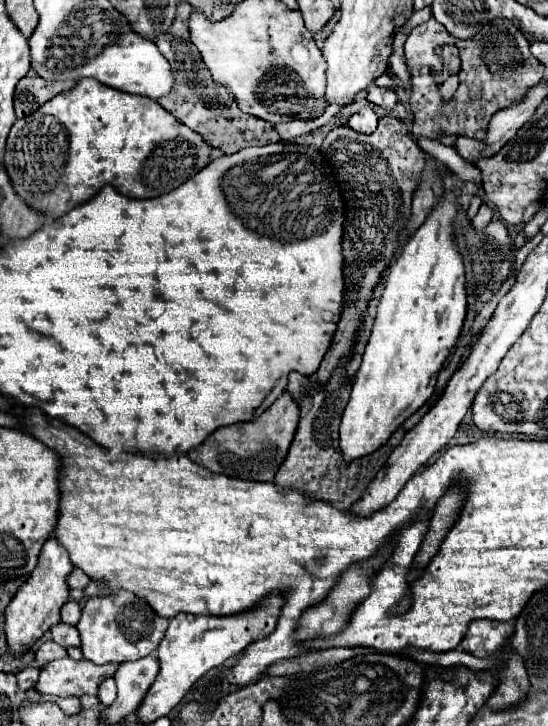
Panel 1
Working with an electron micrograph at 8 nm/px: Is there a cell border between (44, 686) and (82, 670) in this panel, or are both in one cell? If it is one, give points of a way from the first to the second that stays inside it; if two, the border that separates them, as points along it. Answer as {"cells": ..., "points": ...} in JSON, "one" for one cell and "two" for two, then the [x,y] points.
{"cells":"one","points":[[57,681]]}

